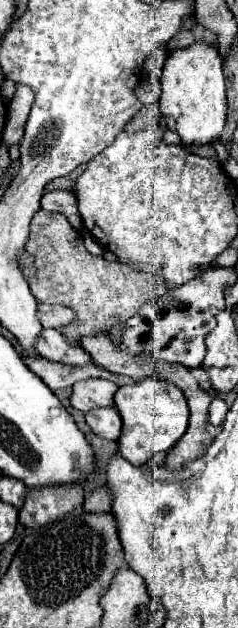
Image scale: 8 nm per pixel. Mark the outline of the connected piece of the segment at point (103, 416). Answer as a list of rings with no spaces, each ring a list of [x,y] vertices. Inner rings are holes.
[[[99,406],[95,410],[89,410],[85,414],[85,420],[91,430],[105,440],[117,440],[121,434],[121,416],[115,406]]]

